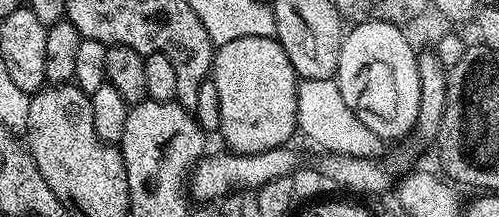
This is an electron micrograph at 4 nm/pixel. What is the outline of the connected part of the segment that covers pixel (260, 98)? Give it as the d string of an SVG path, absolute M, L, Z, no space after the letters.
M254 35L253 37L237 37L228 43L218 44L215 52L215 62L211 64L210 78L214 79L217 85L217 97L221 100L221 125L218 134L223 135L223 139L228 148L232 152L240 155L256 155L262 151L269 149L277 149L278 147L290 144L291 138L296 138L299 122L297 121L297 89L300 85L300 78L295 74L293 65L289 61L289 57L285 57L285 49L281 49L279 40L269 35Z

